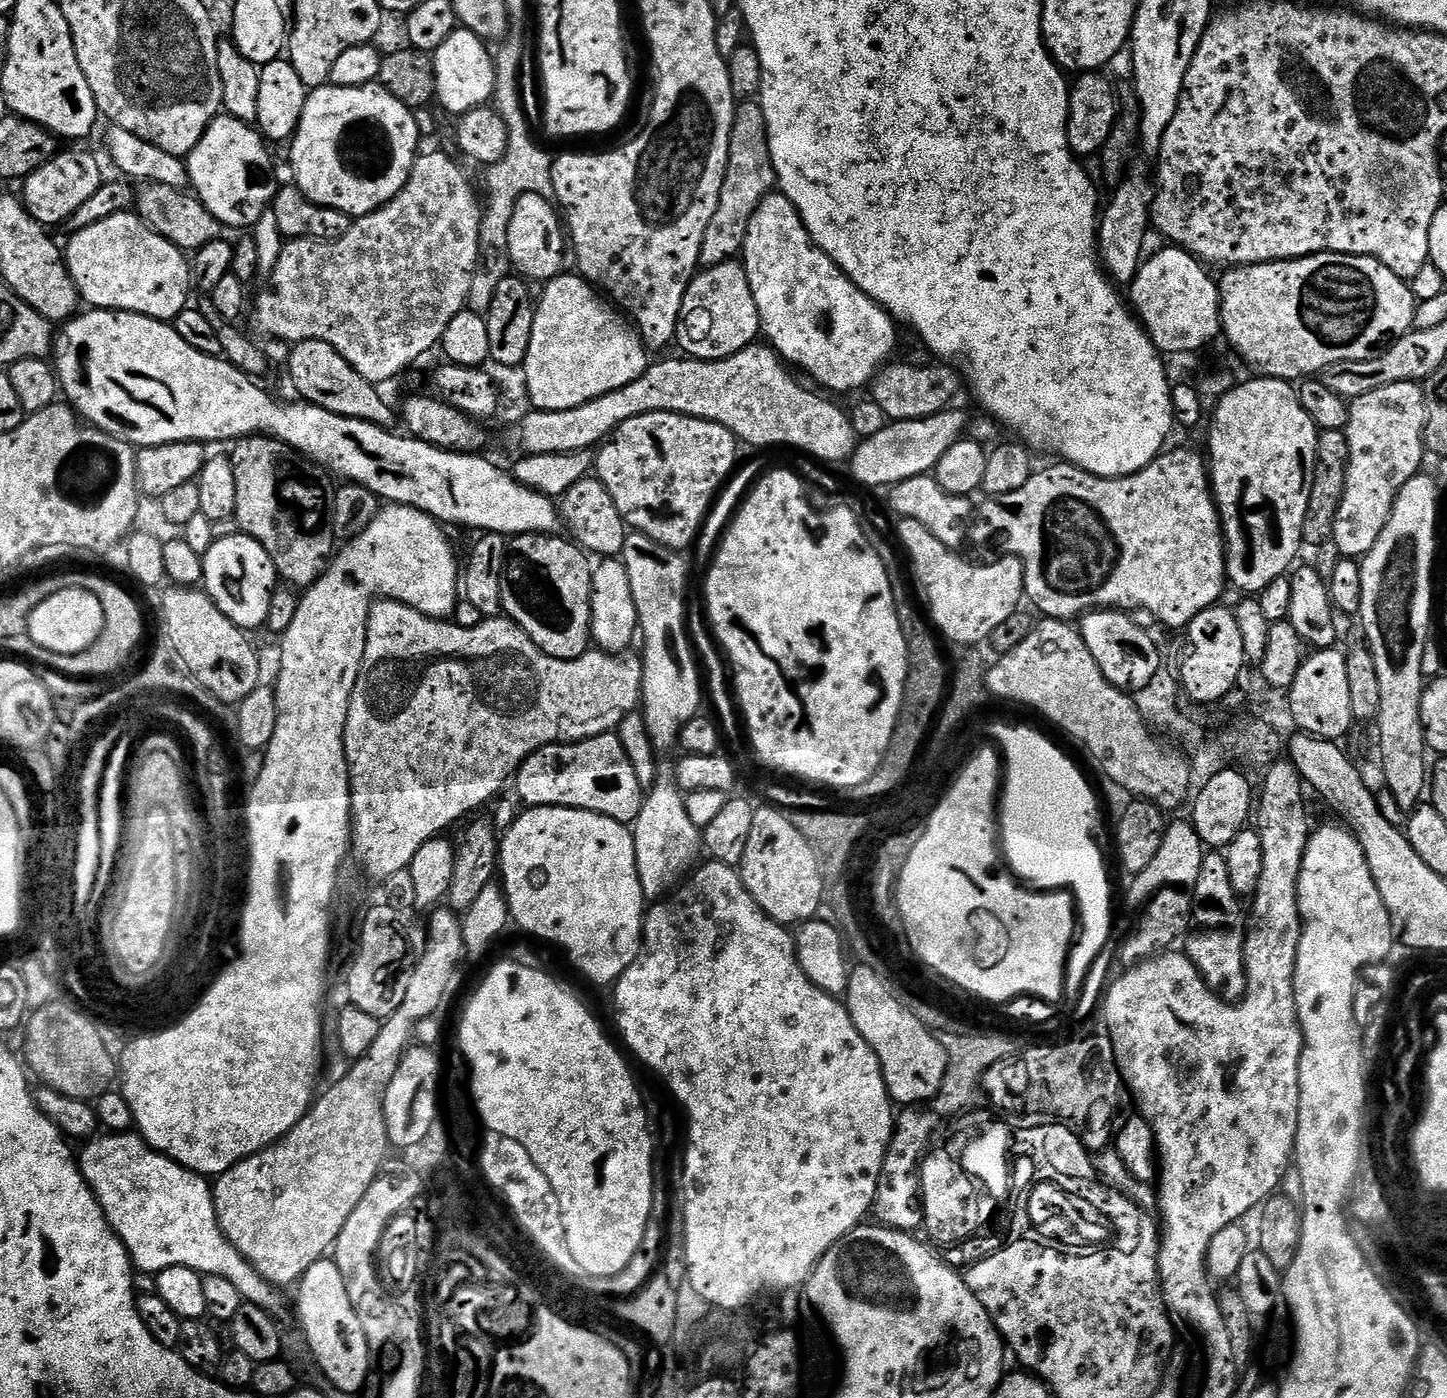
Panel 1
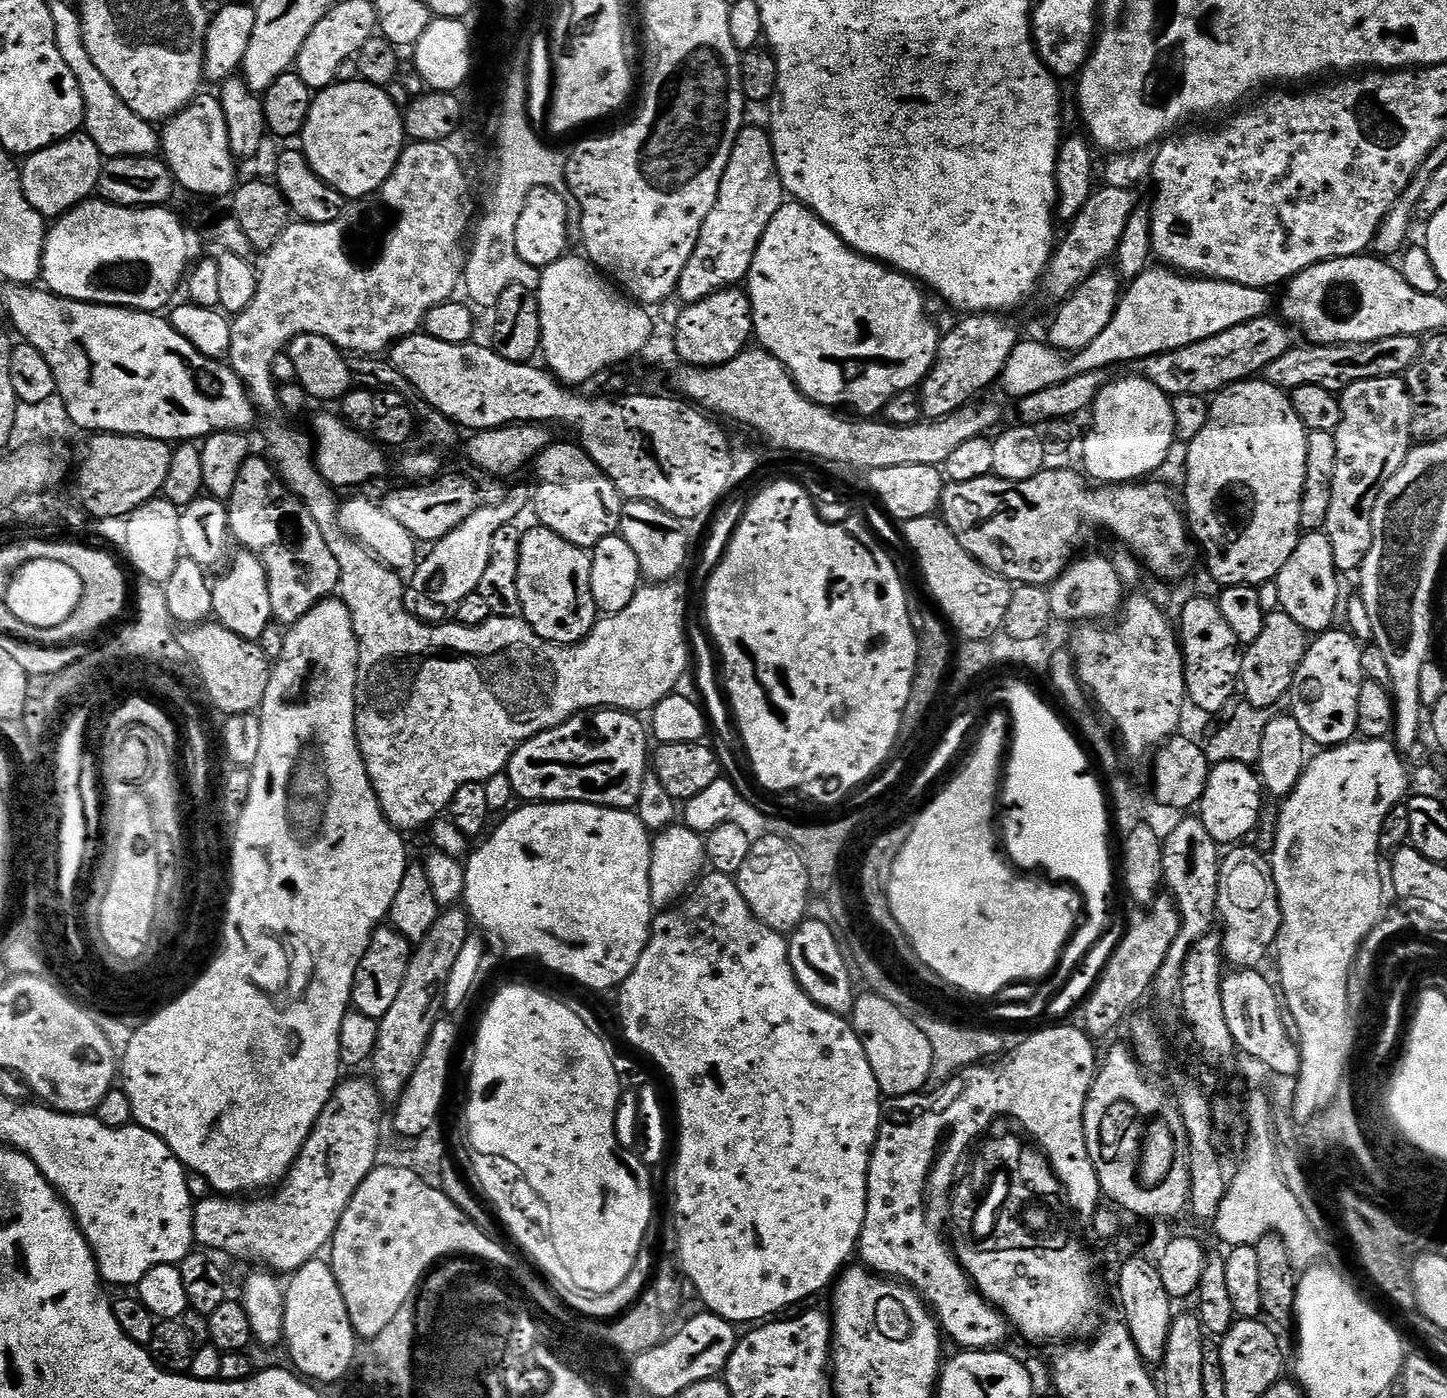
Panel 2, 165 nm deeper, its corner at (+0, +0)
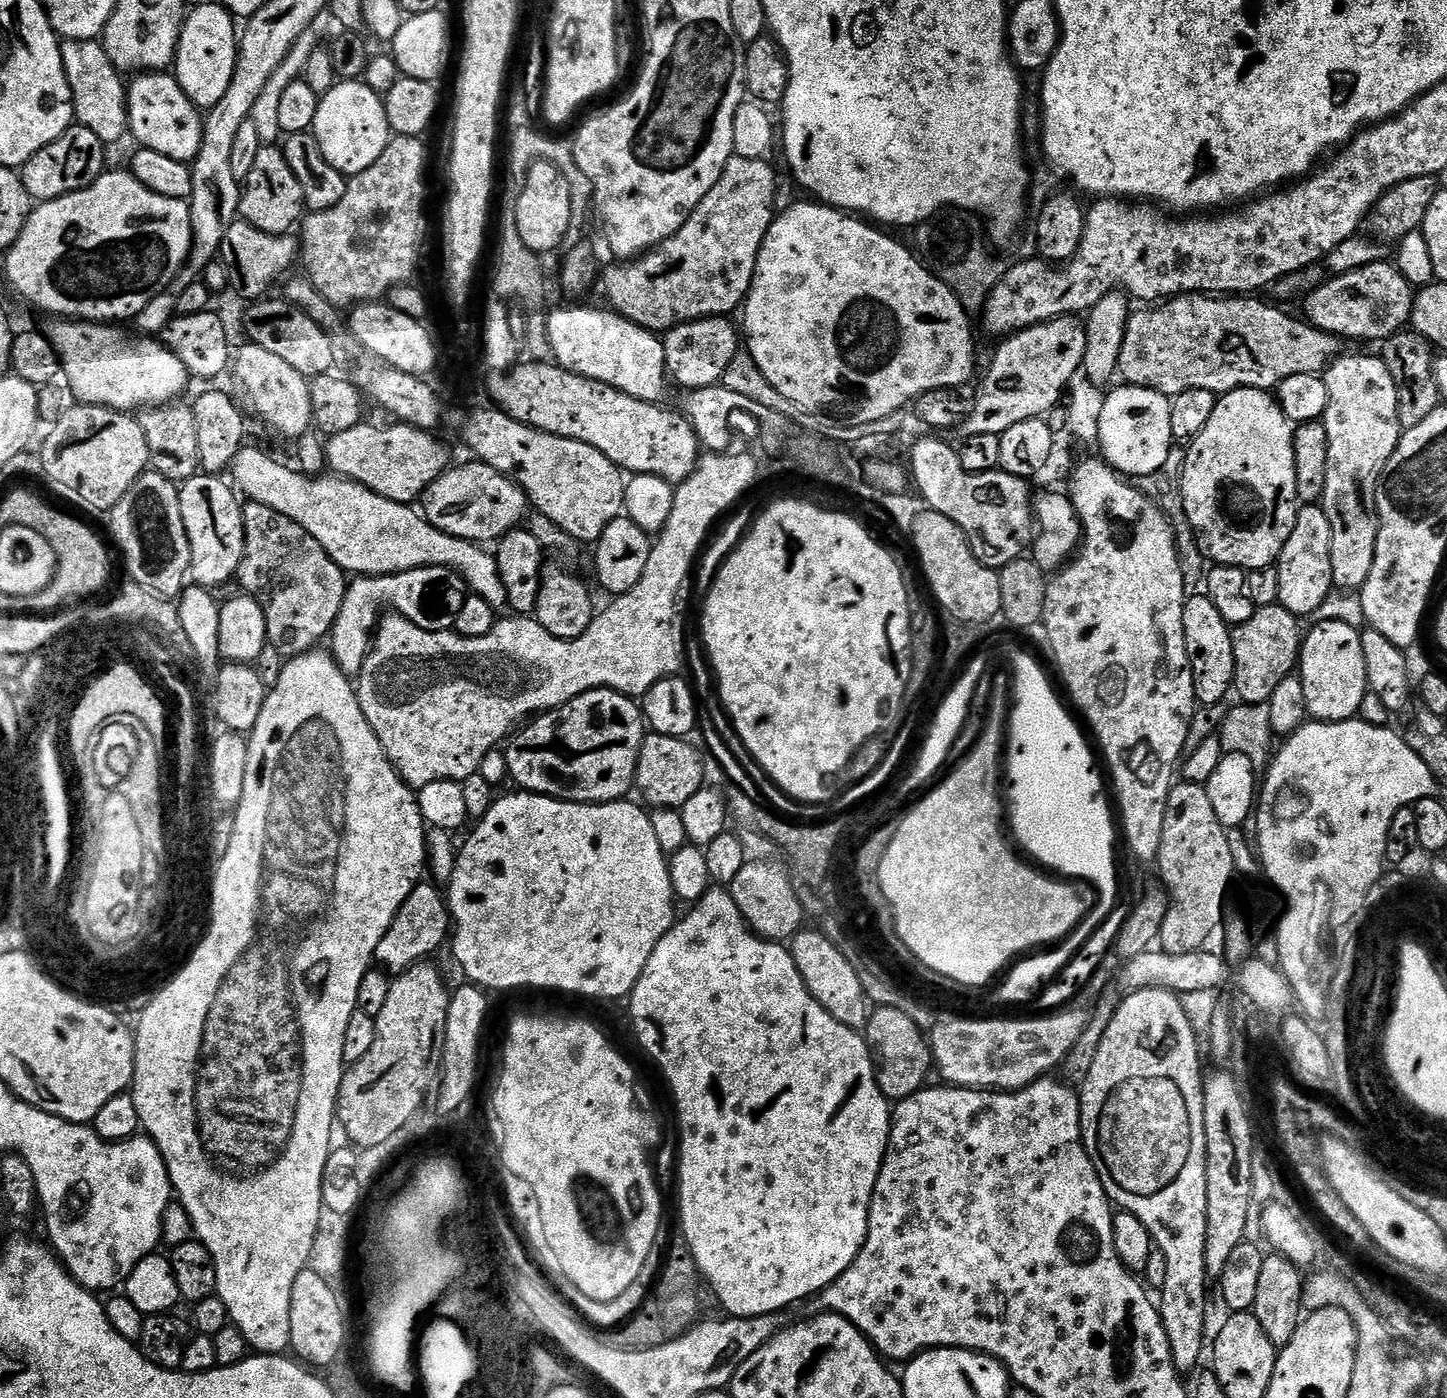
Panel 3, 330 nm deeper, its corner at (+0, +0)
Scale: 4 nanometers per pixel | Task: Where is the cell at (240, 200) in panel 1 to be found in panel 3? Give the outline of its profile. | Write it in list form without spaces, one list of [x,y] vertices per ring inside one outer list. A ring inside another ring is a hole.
[[[163,71],[136,74],[131,77],[126,91],[128,94],[128,126],[130,136],[137,140],[135,143],[141,148],[158,150],[158,154],[166,154],[166,158],[191,162],[202,146],[204,122],[201,109],[192,104],[188,95],[180,89],[180,83],[176,81],[175,75],[165,74]]]

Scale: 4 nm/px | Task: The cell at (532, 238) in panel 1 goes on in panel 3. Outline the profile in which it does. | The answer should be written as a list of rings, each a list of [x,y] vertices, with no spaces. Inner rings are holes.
[[[538,160],[530,165],[524,177],[522,194],[516,199],[516,225],[522,242],[531,252],[545,254],[552,252],[568,236],[574,225],[574,209],[570,198],[570,182],[548,160]]]

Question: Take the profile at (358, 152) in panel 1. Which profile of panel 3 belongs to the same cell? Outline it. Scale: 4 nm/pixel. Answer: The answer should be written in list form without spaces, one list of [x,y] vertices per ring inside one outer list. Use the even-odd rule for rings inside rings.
[[[360,80],[338,82],[321,95],[310,131],[322,150],[322,158],[349,178],[362,174],[362,170],[370,170],[382,158],[382,150],[386,150],[394,135],[388,126],[382,96]]]

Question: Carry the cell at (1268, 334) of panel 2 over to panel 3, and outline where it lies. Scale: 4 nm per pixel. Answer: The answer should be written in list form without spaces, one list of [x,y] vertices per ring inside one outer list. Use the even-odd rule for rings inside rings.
[[[1383,260],[1356,271],[1337,273],[1328,279],[1305,297],[1305,317],[1312,327],[1346,340],[1352,338],[1380,342],[1409,325],[1416,290],[1406,282],[1393,263]]]

